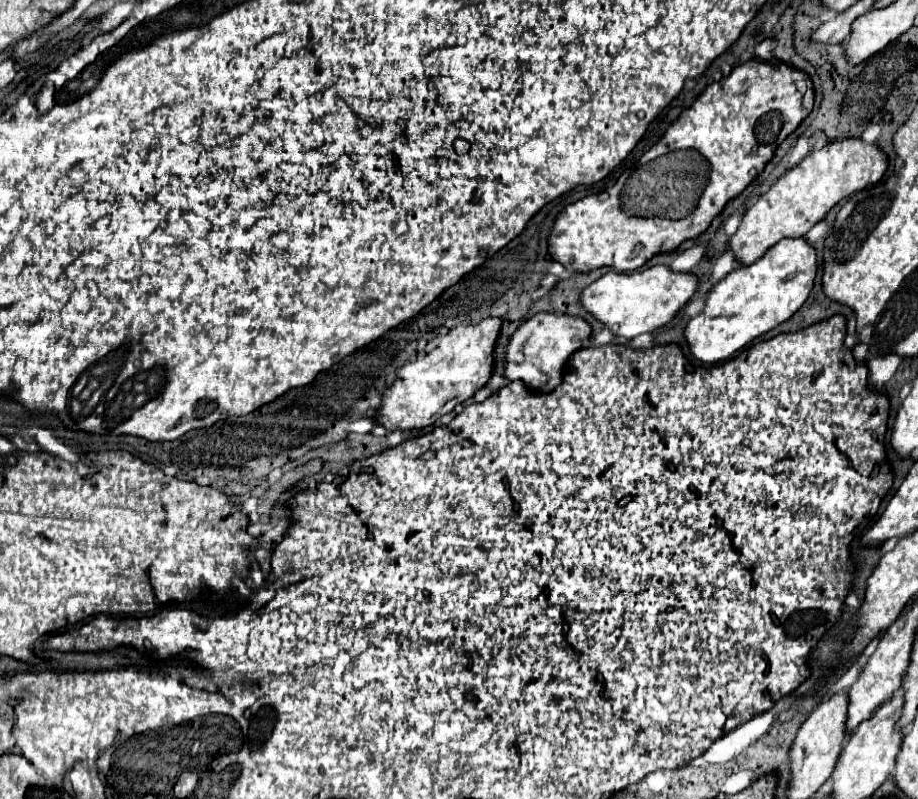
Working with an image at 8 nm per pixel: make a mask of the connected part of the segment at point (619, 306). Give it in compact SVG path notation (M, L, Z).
M653 265L629 273L609 271L589 287L583 289L581 305L593 313L607 329L619 325L619 335L633 339L641 333L655 331L667 325L685 307L685 303L697 293L699 277L695 273L679 273L669 265Z

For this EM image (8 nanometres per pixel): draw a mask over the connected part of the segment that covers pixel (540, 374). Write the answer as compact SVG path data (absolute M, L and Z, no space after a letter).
M537 313L527 319L513 335L507 349L505 377L509 381L523 379L531 389L553 391L561 385L569 357L581 347L585 339L591 337L591 323L583 317L571 317L563 313Z

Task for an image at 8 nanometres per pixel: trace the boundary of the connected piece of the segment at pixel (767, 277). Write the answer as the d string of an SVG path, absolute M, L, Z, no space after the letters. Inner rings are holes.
M781 239L765 257L753 265L743 265L719 281L707 295L707 307L685 327L691 355L701 363L721 363L749 345L755 337L787 321L803 307L813 291L819 261L815 247L805 239Z

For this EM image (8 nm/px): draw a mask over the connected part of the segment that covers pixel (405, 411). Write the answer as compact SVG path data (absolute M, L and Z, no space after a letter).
M487 317L479 323L461 323L447 335L429 341L413 363L397 371L397 381L385 391L377 411L379 423L389 431L425 429L441 415L449 415L457 405L471 399L493 375L493 349L501 335L503 321L503 317Z

